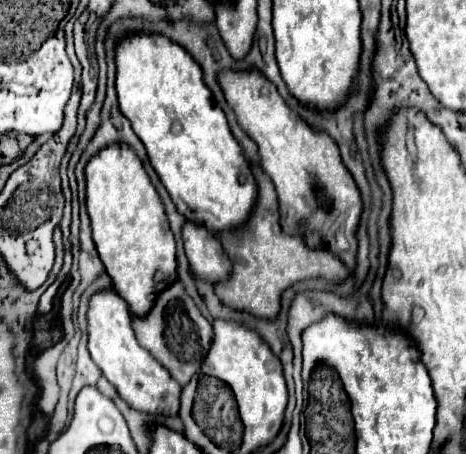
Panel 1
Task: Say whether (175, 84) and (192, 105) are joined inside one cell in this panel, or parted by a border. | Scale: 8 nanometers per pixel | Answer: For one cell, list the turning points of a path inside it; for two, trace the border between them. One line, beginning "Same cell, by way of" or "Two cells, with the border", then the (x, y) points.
Same cell, by way of (184, 106)

